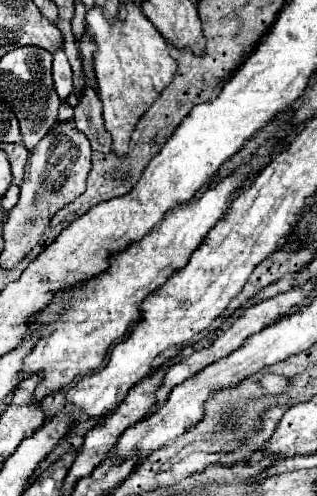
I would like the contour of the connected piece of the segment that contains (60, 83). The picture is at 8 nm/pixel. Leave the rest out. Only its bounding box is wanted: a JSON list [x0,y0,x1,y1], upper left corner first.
[53,46,73,98]

